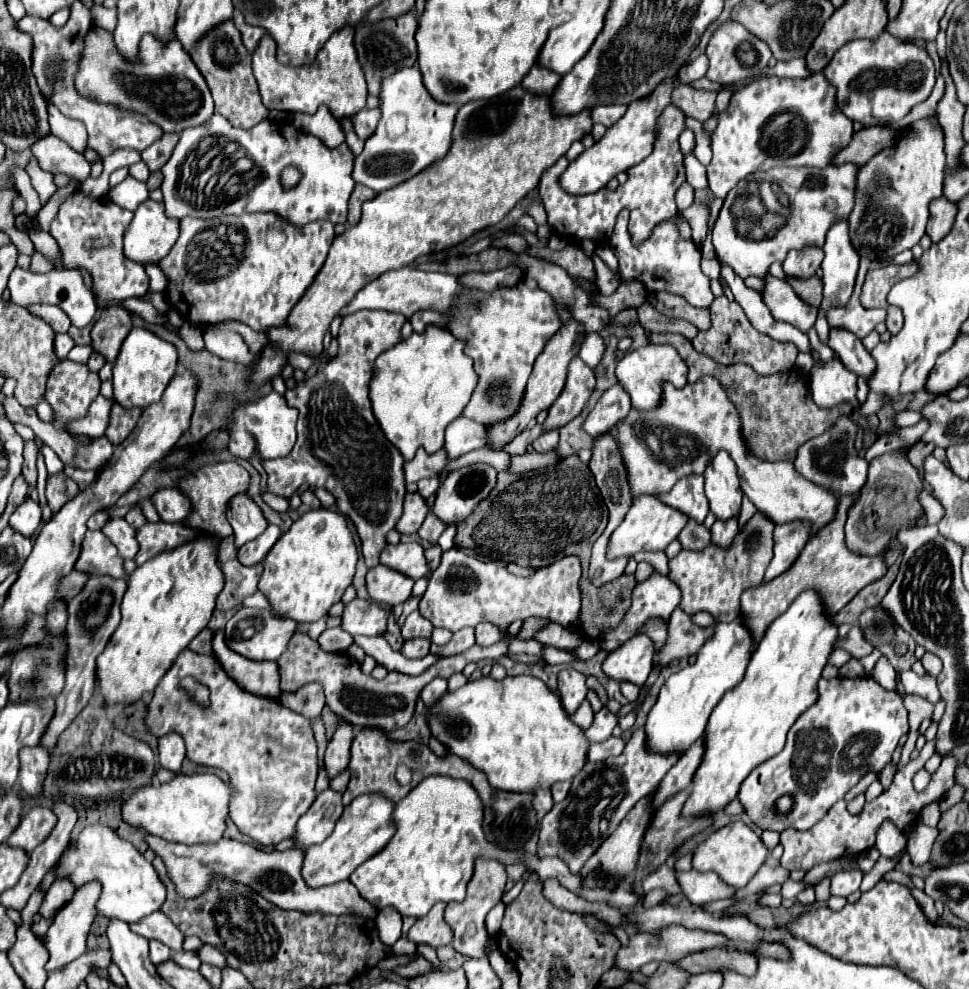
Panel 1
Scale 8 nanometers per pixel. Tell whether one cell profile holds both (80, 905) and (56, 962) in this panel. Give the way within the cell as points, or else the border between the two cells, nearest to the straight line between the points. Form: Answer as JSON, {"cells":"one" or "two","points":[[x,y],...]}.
{"cells":"one","points":[[66,933]]}

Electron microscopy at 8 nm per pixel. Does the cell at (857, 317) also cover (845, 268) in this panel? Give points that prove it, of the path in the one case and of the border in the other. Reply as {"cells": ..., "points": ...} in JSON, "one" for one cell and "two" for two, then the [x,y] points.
{"cells":"two","points":[[831,329],[825,317],[825,312],[829,311],[832,307],[843,307],[847,304],[856,282],[860,257]]}

